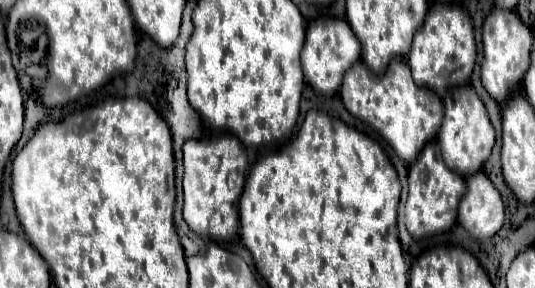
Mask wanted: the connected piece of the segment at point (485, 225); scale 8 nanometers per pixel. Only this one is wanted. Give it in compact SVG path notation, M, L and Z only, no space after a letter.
M475 172L467 178L467 194L459 202L459 224L479 240L501 230L505 222L505 206L499 190L487 174Z

